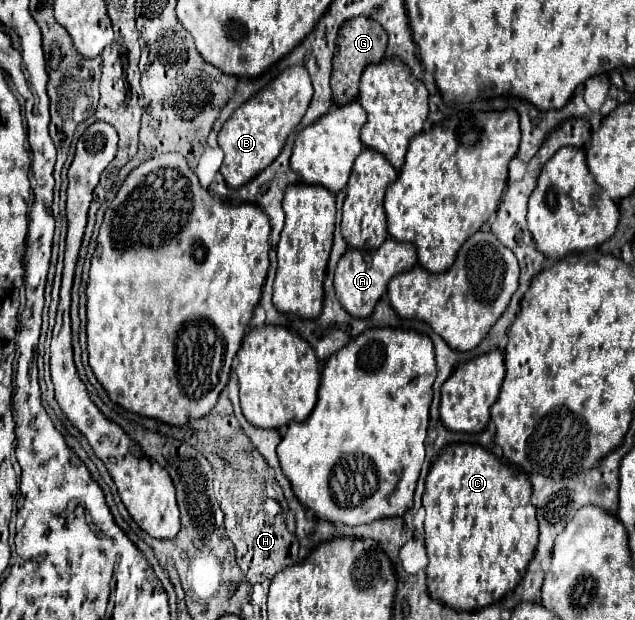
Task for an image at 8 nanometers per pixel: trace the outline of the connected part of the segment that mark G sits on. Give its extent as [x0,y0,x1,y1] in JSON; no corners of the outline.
[331,16,387,106]

